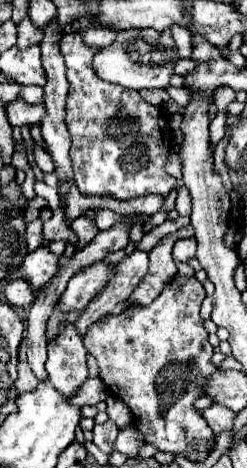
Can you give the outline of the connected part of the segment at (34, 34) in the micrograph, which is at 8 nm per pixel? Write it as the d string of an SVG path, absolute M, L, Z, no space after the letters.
M28 17L24 21L20 21L16 25L18 29L18 47L20 49L26 49L26 45L34 45L34 43L40 43L42 37L44 37L44 31L38 29Z

